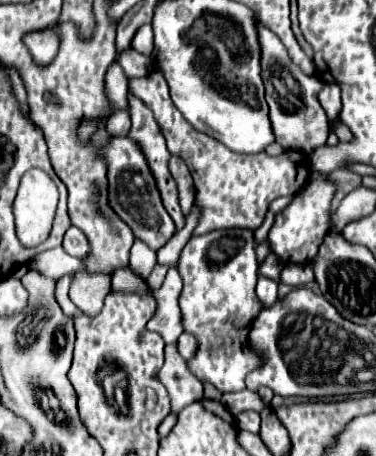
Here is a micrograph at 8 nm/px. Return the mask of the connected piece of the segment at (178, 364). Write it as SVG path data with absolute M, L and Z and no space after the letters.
M176 344L165 347L165 360L158 379L172 398L172 412L180 412L184 406L203 399L202 383L188 370Z

